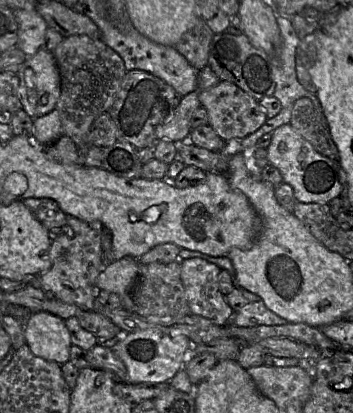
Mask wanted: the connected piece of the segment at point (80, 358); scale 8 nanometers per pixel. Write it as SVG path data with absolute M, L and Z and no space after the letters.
M72 344L69 361L79 369L95 368L110 371L114 382L126 381L125 365L109 347L97 344L90 349L83 349Z

